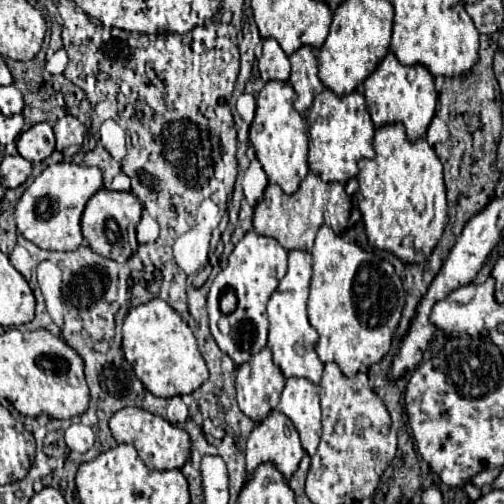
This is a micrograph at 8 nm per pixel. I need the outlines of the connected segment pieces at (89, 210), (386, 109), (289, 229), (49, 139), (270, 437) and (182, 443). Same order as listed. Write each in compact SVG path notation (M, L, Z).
M100 189L86 205L82 213L82 235L88 241L90 249L114 259L114 261L126 261L138 247L136 243L136 225L142 215L142 203L134 193L126 191L110 191L110 189Z
M388 53L384 61L378 65L378 69L362 83L362 93L366 99L368 113L376 127L400 123L406 127L408 141L414 143L426 135L426 129L434 117L438 93L434 89L434 77L422 65L416 67L416 79L412 83L406 79L406 75L408 75L408 67L400 65L396 57Z
M308 173L306 179L300 183L300 189L288 197L278 185L268 185L264 191L262 201L254 209L254 231L276 239L286 251L310 251L314 237L322 225L332 225L338 235L342 235L348 227L350 217L350 197L344 191L342 183L324 185L320 177Z
M36 123L18 139L18 153L30 163L44 161L56 149L55 135L50 123Z
M272 411L272 417L266 417L248 437L246 443L246 471L248 475L262 463L272 463L286 481L296 473L304 449L300 445L298 433L282 413Z
M124 407L110 417L110 431L118 443L130 443L136 447L140 459L148 469L180 469L190 455L190 437L180 427L174 427L166 419L152 415L140 407Z

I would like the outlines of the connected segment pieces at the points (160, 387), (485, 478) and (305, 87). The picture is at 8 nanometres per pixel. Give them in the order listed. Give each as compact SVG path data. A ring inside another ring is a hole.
M152 299L130 309L124 319L122 351L126 361L134 367L136 377L156 397L176 397L196 391L208 379L208 367L200 355L192 329L176 311L162 299Z
M500 467L486 469L486 471L478 473L478 475L474 475L470 481L472 481L474 485L478 485L482 491L486 491L486 489L490 489L490 485L492 485L492 481L498 477L498 473L500 473Z
M300 47L296 53L290 55L290 63L292 63L290 85L298 95L294 101L294 109L300 115L304 115L312 105L314 97L324 91L324 85L320 83L316 73L316 55L308 47Z

